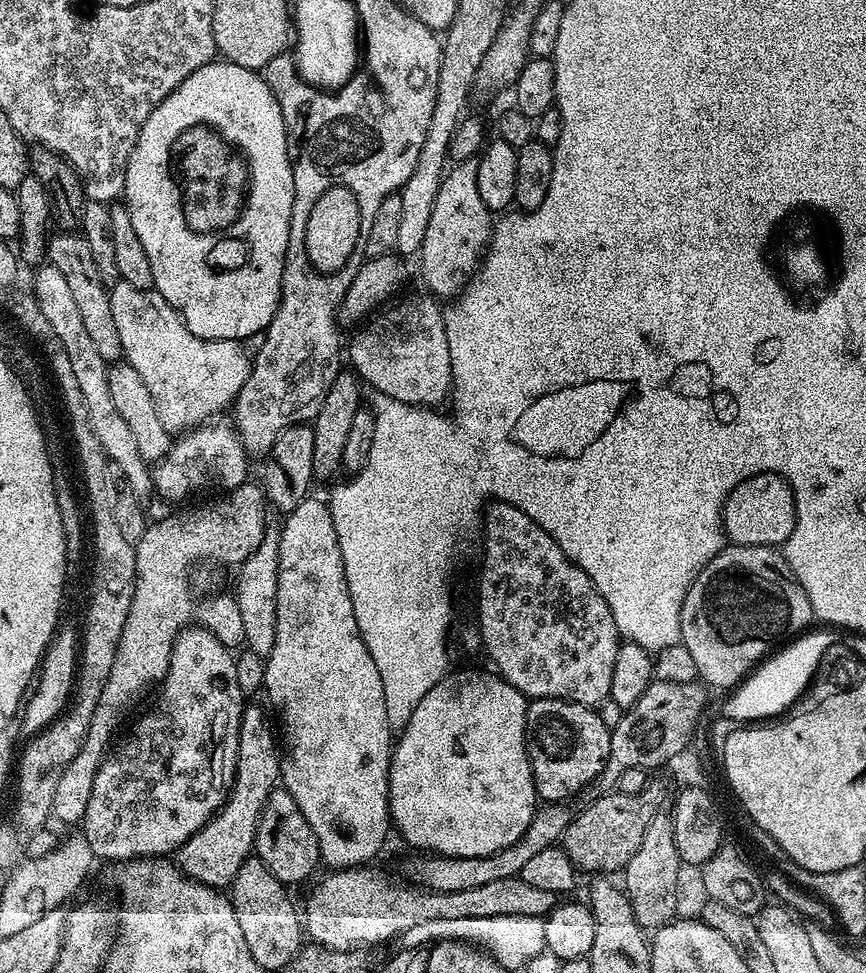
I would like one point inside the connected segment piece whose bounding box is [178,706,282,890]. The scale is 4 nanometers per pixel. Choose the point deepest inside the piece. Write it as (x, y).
(213, 856)

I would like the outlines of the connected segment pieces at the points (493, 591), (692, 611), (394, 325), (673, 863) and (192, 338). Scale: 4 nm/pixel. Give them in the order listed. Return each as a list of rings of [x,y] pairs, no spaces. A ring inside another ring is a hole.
[[[501,500],[491,501],[482,513],[483,532],[484,561],[480,564],[480,585],[476,588],[477,622],[475,621],[475,623],[478,625],[479,643],[482,648],[484,644],[489,658],[492,659],[491,667],[503,680],[510,682],[510,686],[514,686],[523,696],[529,698],[537,700],[555,698],[555,700],[569,700],[575,704],[589,706],[598,706],[602,701],[609,699],[610,682],[614,678],[614,658],[618,658],[622,637],[616,628],[614,614],[610,614],[610,606],[606,606],[602,594],[598,594],[598,590],[590,582],[588,575],[577,564],[570,562],[570,558],[566,558],[566,554],[562,554],[558,542],[554,542],[554,538],[550,538],[550,534],[546,534],[546,530],[542,526],[538,526],[538,522],[534,522],[534,518],[530,518],[530,514],[526,514],[523,508],[510,506]]]
[[[729,543],[721,547],[719,554],[710,558],[698,578],[694,578],[682,606],[680,643],[690,650],[698,666],[698,677],[709,689],[735,689],[777,645],[803,633],[811,625],[808,623],[813,623],[810,598],[803,583],[797,577],[796,580],[792,577],[787,562],[778,553],[776,548]]]
[[[423,294],[424,296],[408,296],[405,298],[401,304],[393,303],[391,307],[392,309],[389,312],[387,310],[381,311],[379,315],[375,318],[369,319],[367,323],[363,326],[357,327],[355,331],[351,334],[352,341],[347,341],[346,344],[346,360],[348,360],[352,365],[350,365],[351,371],[355,373],[357,377],[365,385],[367,383],[372,388],[377,388],[375,391],[382,396],[389,396],[390,398],[394,398],[398,402],[402,402],[403,404],[419,404],[425,408],[435,409],[437,406],[440,406],[440,403],[447,401],[449,399],[450,393],[452,391],[452,367],[450,366],[450,350],[448,349],[448,339],[446,338],[446,326],[444,325],[444,313],[442,311],[441,305],[439,304],[437,297],[431,294]]]
[[[661,810],[654,814],[650,827],[638,850],[634,850],[634,858],[622,870],[622,887],[628,894],[632,904],[632,913],[645,930],[657,930],[677,915],[676,912],[676,883],[680,880],[682,861],[678,854],[678,846],[674,846],[674,826],[671,815]]]
[[[123,282],[114,285],[108,293],[110,298],[110,310],[114,310],[114,323],[118,325],[118,338],[122,338],[122,350],[124,351],[123,359],[130,366],[134,366],[134,370],[138,370],[142,382],[146,382],[147,388],[150,389],[150,398],[154,398],[154,410],[158,410],[158,419],[162,422],[162,426],[170,434],[183,434],[189,428],[197,427],[213,418],[219,417],[224,407],[231,405],[235,401],[236,395],[242,390],[242,386],[246,386],[246,378],[252,369],[250,352],[244,349],[245,345],[238,340],[207,340],[206,338],[198,338],[198,334],[194,334],[188,327],[184,325],[184,320],[178,315],[173,308],[168,305],[166,298],[162,298],[162,294],[155,290],[147,288],[139,288],[138,286],[130,286]]]

